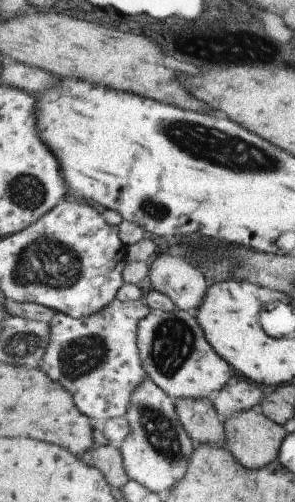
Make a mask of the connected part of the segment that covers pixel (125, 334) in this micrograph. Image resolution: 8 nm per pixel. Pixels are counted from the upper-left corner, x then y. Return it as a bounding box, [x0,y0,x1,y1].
[40,299,152,424]

